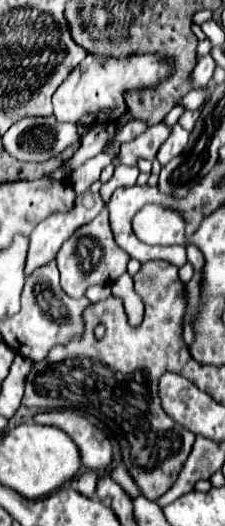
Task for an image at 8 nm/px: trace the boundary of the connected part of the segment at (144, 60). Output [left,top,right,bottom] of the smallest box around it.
[53,53,175,123]

